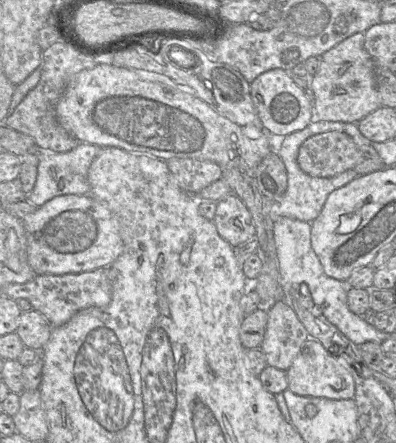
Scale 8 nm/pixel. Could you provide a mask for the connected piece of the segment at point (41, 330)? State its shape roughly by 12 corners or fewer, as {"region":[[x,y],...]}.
{"region":[[37,310],[22,312],[16,333],[42,350],[53,326]]}

